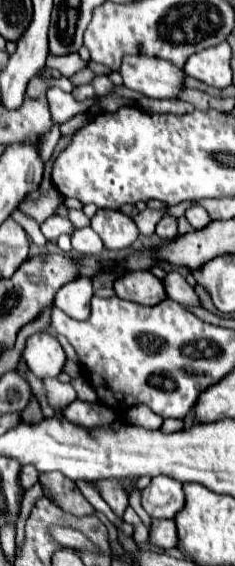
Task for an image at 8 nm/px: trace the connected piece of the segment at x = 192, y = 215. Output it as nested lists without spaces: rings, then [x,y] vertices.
[[[201,205],[189,207],[187,213],[185,213],[185,217],[187,217],[189,223],[193,225],[193,229],[201,229],[201,227],[209,225],[209,213],[207,213],[207,209],[201,207]]]

